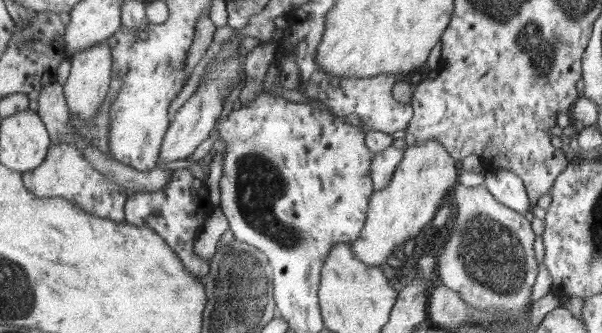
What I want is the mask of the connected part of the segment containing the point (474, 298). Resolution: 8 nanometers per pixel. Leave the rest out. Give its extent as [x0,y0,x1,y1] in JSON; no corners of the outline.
[437,184,539,317]

